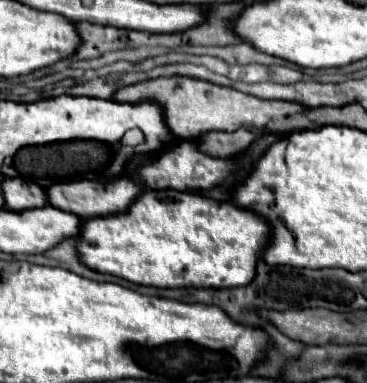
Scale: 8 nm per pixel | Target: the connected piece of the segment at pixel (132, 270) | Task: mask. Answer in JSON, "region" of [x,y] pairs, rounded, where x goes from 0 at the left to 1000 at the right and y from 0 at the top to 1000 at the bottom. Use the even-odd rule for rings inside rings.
{"region":[[[387,499],[349,556],[245,567],[223,582],[223,614],[213,614],[207,655],[218,681],[267,708],[332,723],[376,744],[414,749],[649,749],[676,744],[692,728],[692,692],[736,619],[730,582],[687,551],[654,546],[621,525],[583,525],[540,504],[507,499]]]}

